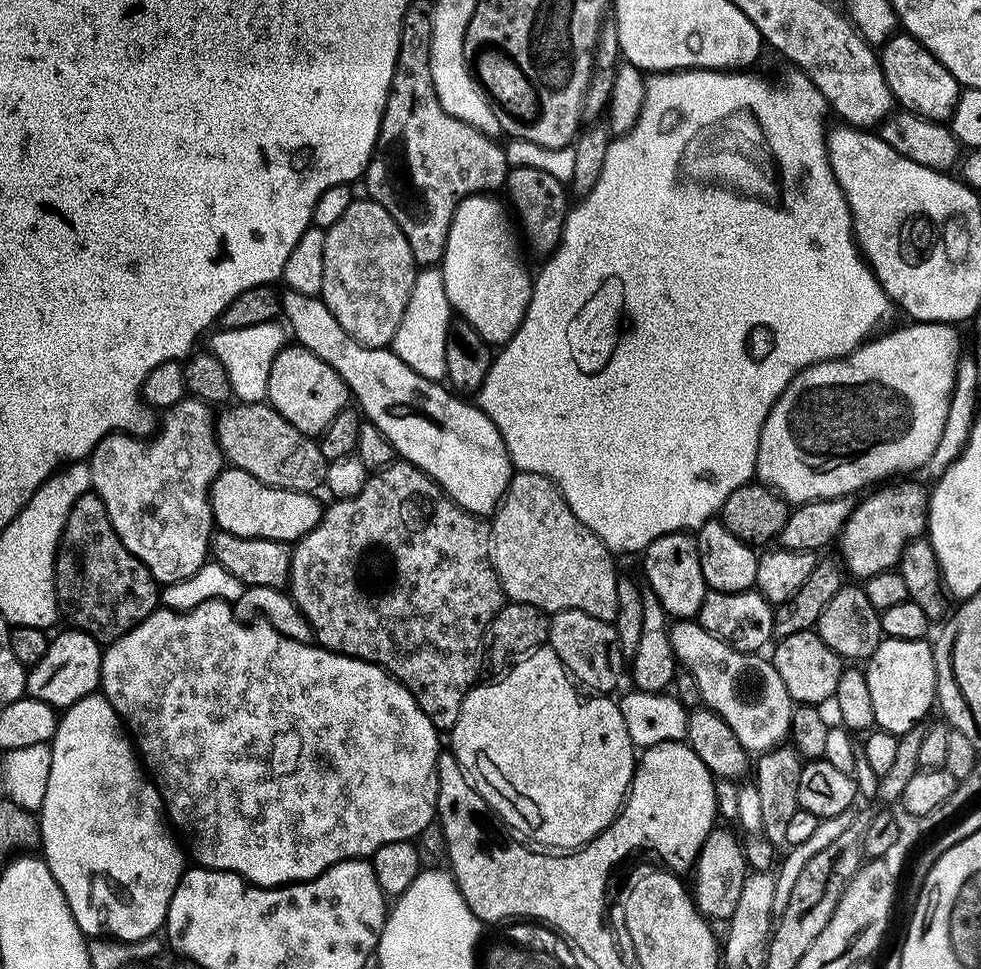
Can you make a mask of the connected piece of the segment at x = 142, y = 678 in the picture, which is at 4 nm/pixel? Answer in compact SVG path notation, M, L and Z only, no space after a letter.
M207 600L185 612L160 606L145 620L138 622L138 626L122 634L122 638L111 641L102 652L102 695L124 721L143 767L164 799L167 819L182 837L191 859L193 856L196 859L193 861L201 868L237 872L249 884L278 888L312 880L343 860L371 857L373 852L387 843L411 841L419 837L420 831L437 819L436 759L440 757L442 745L441 733L432 725L432 720L426 718L418 702L414 702L410 690L406 690L406 686L402 686L380 665L372 664L369 660L355 660L352 656L343 656L340 652L332 652L312 642L294 642L294 638L278 634L278 630L266 623L261 623L260 628L256 627L243 624L227 600Z

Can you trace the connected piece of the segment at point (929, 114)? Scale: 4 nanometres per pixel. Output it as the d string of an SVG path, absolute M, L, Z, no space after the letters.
M900 30L879 45L878 55L884 80L892 91L892 99L903 111L913 112L927 120L951 121L962 86L954 74L950 74L950 70L946 70L946 66L942 66L942 62L938 62L938 58L930 54L926 46L922 46L922 42Z

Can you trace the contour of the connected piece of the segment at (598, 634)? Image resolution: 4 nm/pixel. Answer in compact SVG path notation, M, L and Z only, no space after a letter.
M562 610L551 613L548 622L547 647L558 654L564 669L573 681L585 684L585 689L596 694L612 694L620 684L620 675L626 672L626 657L615 623L594 618L582 610Z

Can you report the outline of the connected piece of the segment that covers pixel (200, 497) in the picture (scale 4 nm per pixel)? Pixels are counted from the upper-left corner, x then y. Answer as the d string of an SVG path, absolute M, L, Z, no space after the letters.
M185 398L161 416L164 417L160 420L160 429L149 440L127 436L123 430L101 435L92 450L90 467L92 487L102 498L118 538L122 538L126 550L150 570L157 585L163 586L190 578L190 574L197 572L209 559L214 521L208 492L226 461L216 441L213 409L206 401Z

